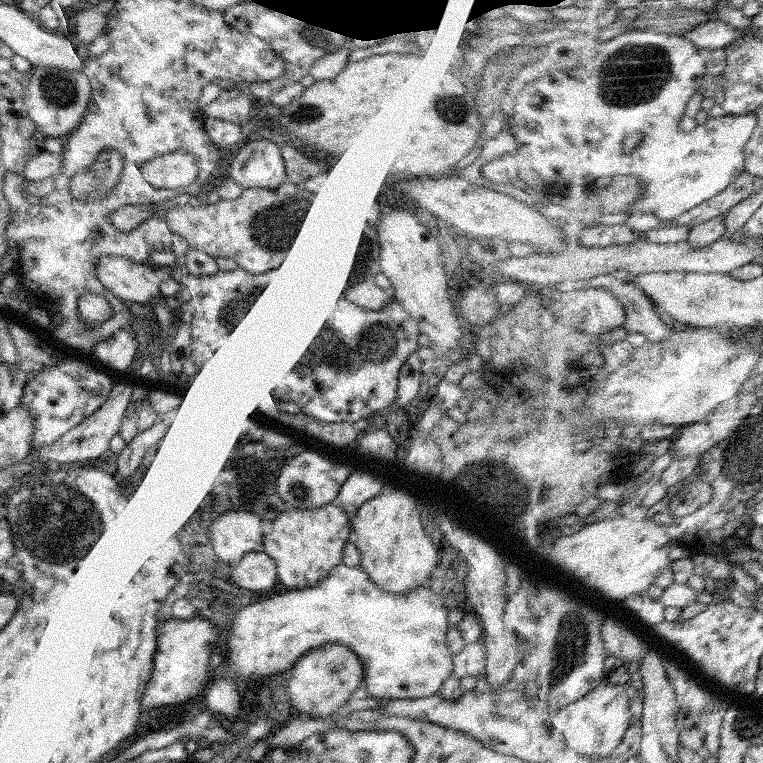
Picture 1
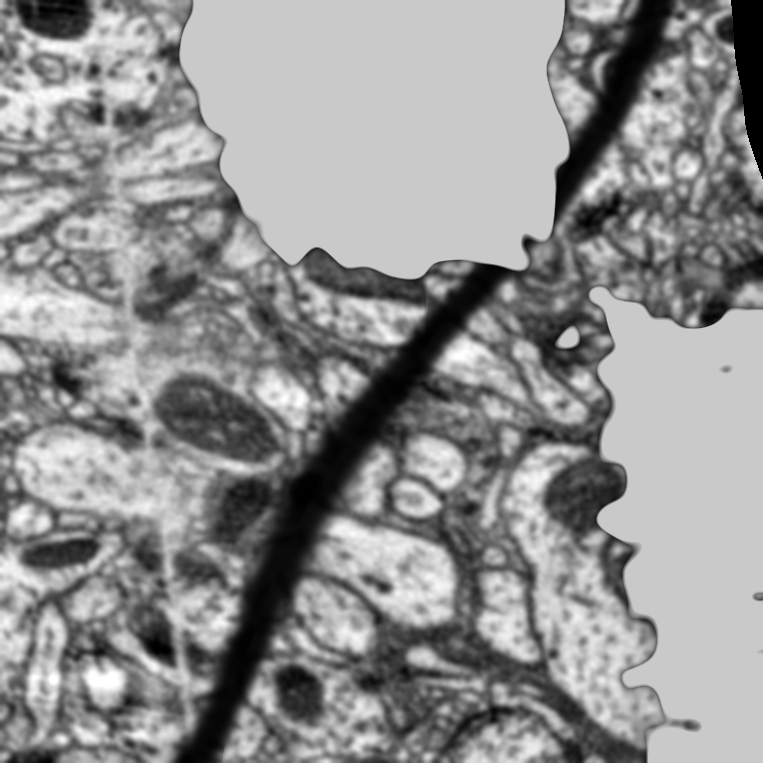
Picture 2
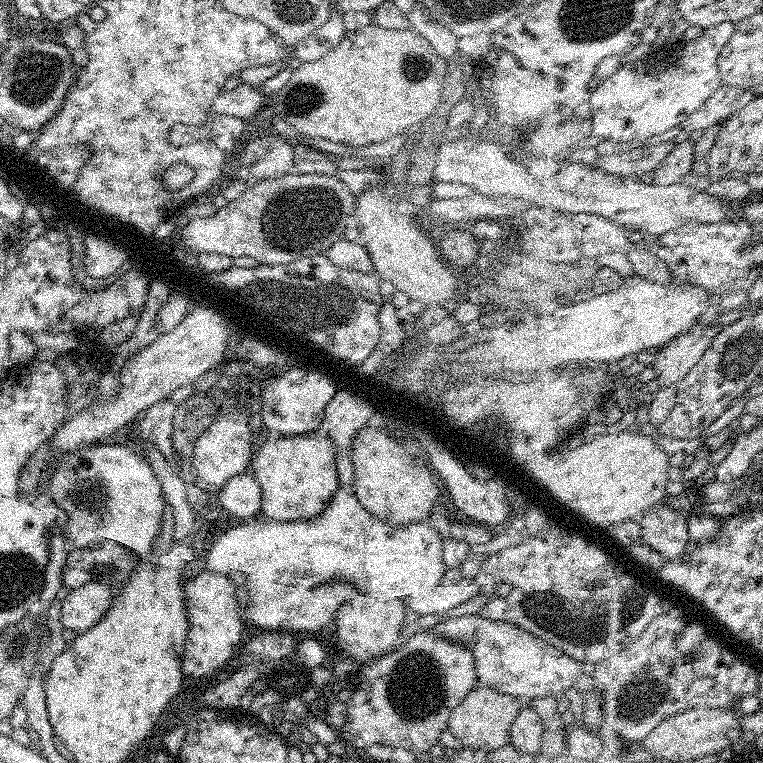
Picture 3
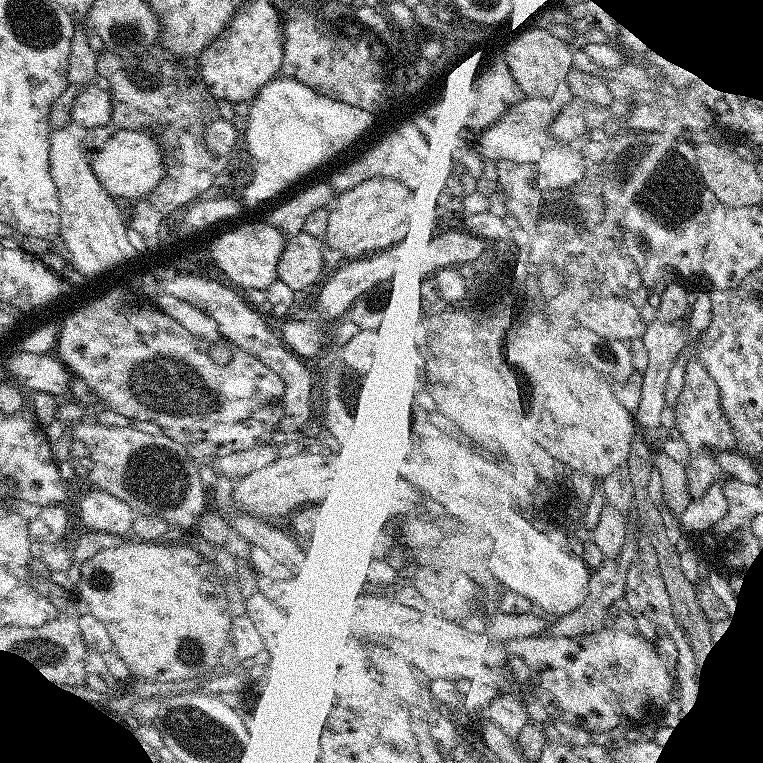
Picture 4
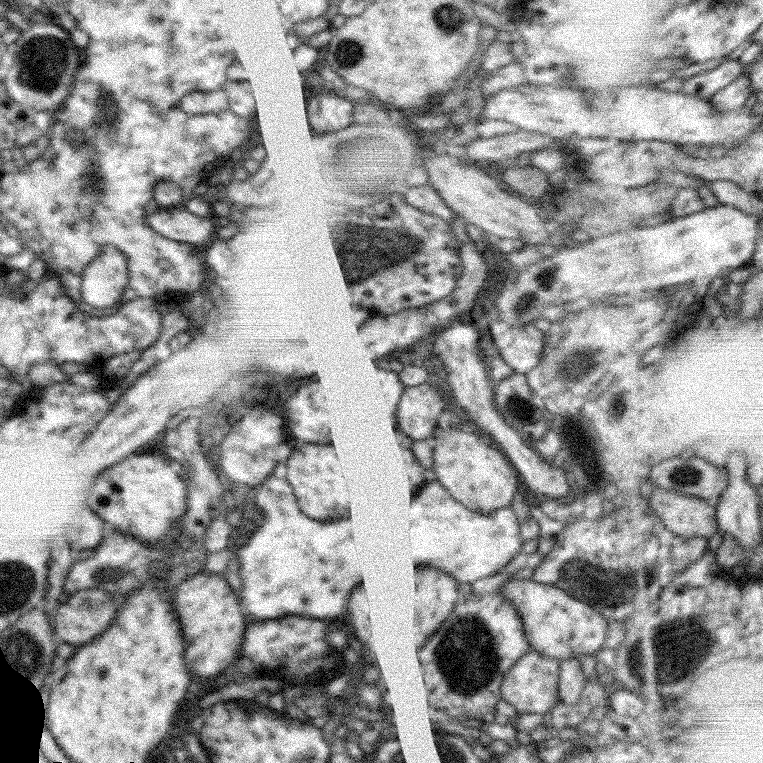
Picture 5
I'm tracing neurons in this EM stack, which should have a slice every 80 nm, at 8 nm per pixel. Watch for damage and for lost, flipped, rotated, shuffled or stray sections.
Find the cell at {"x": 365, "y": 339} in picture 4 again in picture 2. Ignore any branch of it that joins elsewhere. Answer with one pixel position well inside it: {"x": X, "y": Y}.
{"x": 280, "y": 392}

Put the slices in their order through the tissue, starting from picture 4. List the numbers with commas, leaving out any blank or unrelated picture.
4, 5, 3, 2, 1

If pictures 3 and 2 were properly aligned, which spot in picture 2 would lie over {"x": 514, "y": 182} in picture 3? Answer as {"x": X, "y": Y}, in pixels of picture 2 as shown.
{"x": 148, "y": 169}

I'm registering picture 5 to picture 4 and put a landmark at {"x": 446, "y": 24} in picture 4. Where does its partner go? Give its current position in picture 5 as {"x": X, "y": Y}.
{"x": 384, "y": 727}

